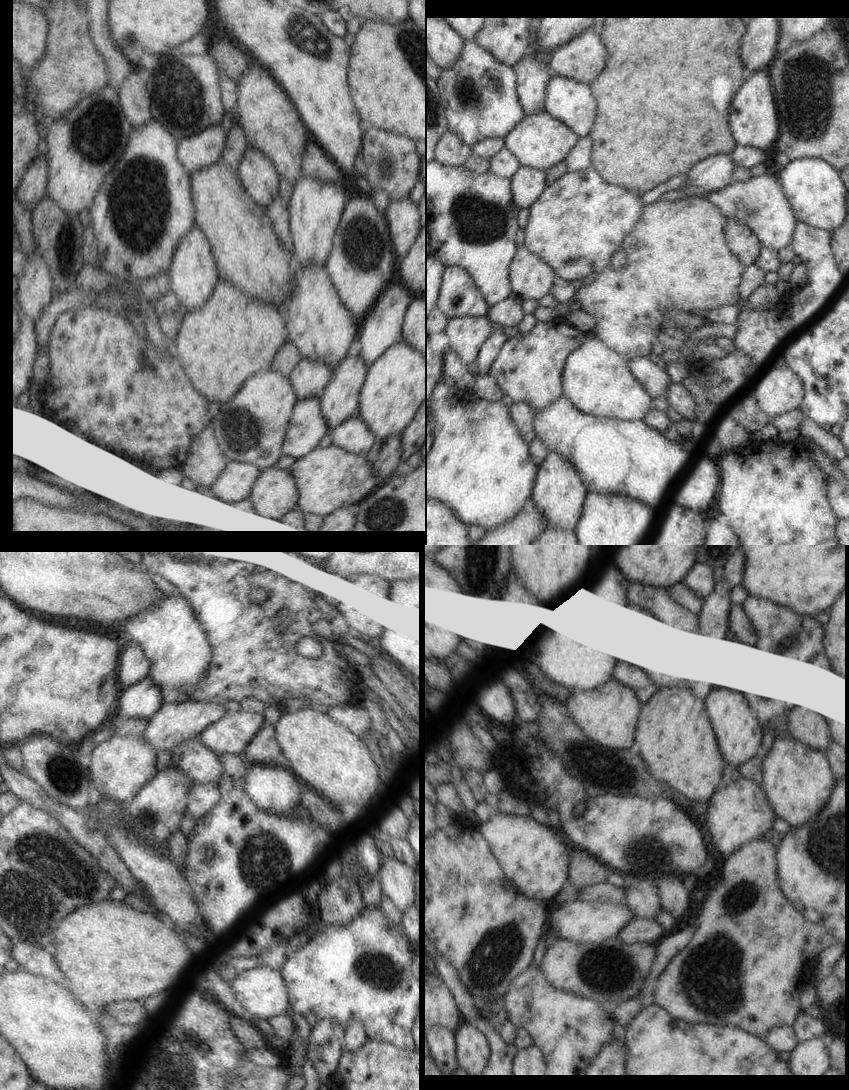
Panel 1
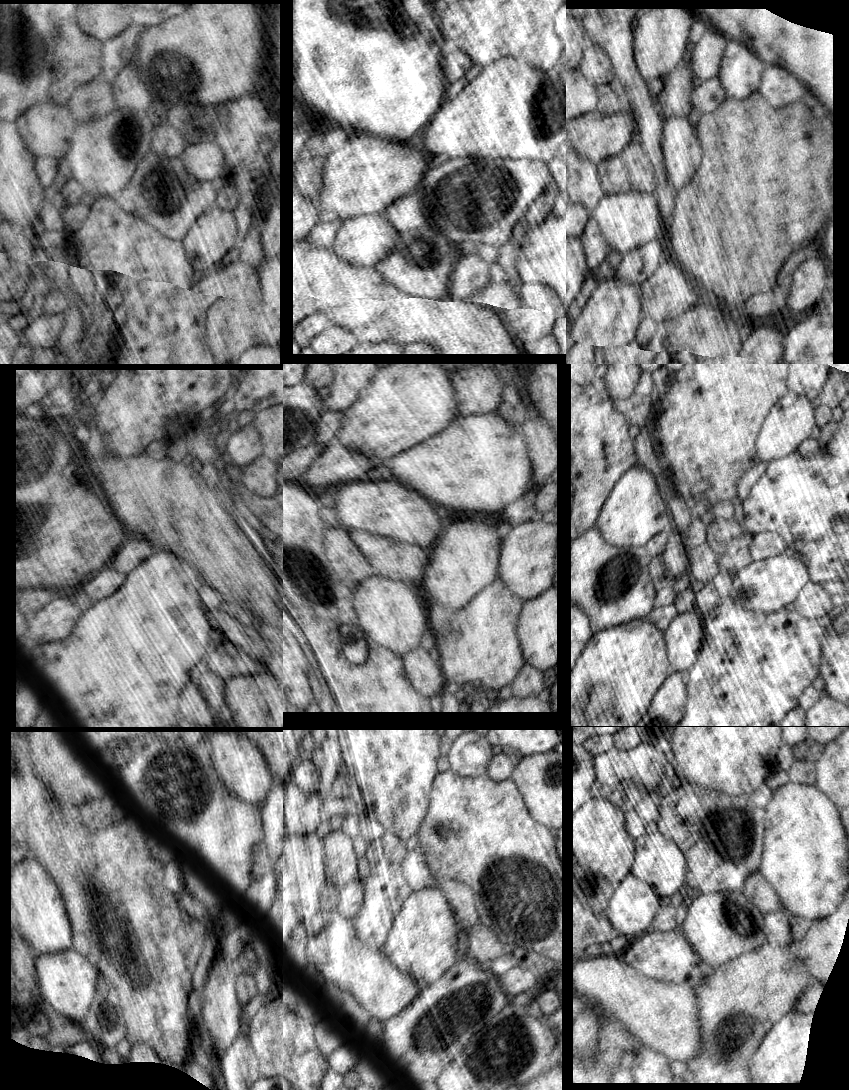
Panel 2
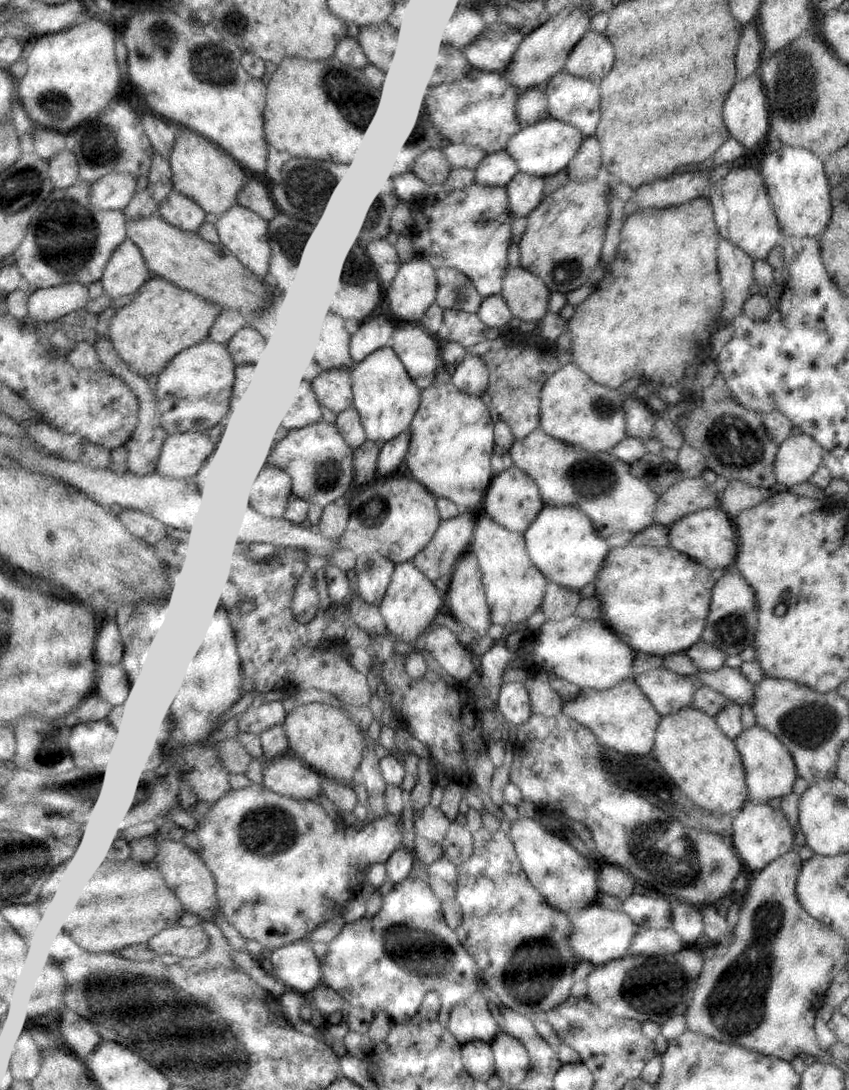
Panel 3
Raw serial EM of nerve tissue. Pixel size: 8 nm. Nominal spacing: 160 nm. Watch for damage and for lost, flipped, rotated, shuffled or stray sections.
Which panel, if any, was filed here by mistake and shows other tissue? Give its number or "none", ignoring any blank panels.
none

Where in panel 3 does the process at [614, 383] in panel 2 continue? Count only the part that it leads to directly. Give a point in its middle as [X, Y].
[527, 298]

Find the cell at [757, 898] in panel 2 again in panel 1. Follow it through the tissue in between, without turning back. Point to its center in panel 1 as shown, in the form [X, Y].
[805, 722]

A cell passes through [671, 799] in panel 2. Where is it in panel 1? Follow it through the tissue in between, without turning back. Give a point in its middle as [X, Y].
[785, 642]

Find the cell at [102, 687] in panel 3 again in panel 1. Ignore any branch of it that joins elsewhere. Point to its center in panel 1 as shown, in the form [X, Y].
[142, 699]

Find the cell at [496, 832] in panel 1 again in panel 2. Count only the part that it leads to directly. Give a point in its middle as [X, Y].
[419, 933]

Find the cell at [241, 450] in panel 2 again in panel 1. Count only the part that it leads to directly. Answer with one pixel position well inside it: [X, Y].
[236, 486]

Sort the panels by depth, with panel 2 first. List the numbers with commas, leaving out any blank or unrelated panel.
2, 3, 1

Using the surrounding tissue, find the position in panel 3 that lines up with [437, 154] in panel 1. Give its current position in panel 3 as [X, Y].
[417, 156]

